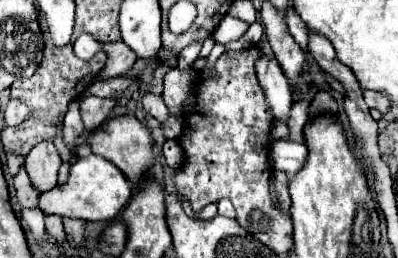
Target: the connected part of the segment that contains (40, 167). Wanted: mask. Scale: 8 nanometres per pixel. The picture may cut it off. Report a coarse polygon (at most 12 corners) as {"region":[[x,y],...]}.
{"region":[[40,142],[26,156],[24,168],[38,192],[58,184],[56,146]]}

